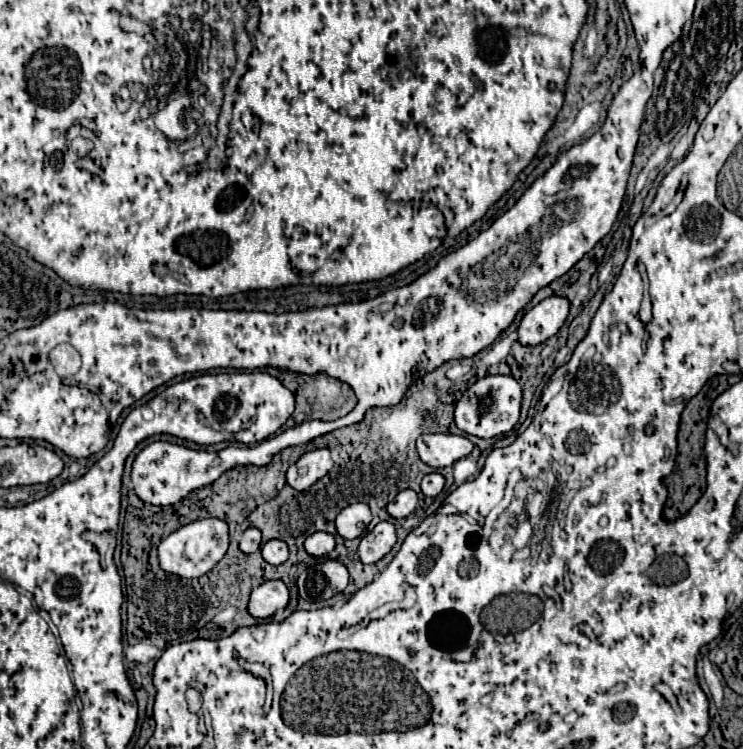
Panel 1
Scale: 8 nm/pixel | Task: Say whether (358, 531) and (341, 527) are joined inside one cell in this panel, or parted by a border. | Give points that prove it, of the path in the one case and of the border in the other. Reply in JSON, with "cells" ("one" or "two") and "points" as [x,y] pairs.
{"cells":"one","points":[[350,528]]}

